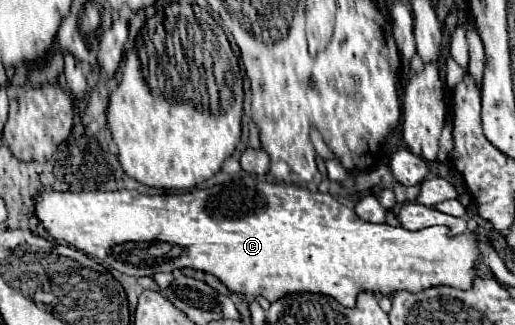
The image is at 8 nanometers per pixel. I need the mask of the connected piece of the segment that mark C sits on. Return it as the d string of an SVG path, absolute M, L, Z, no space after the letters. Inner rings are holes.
M242 173L232 183L174 195L142 195L138 191L42 191L36 199L36 217L56 241L80 249L88 257L108 263L126 275L152 277L160 271L192 267L212 273L234 293L242 293L248 299L260 295L270 303L292 293L316 293L332 297L344 307L354 307L362 291L392 295L396 291L416 293L438 285L470 289L480 263L476 231L450 235L450 229L444 225L408 231L386 223L362 221L330 193L310 191L292 183L258 181L248 173Z

